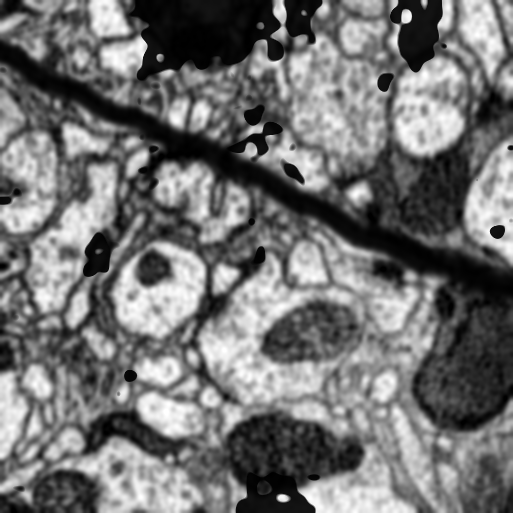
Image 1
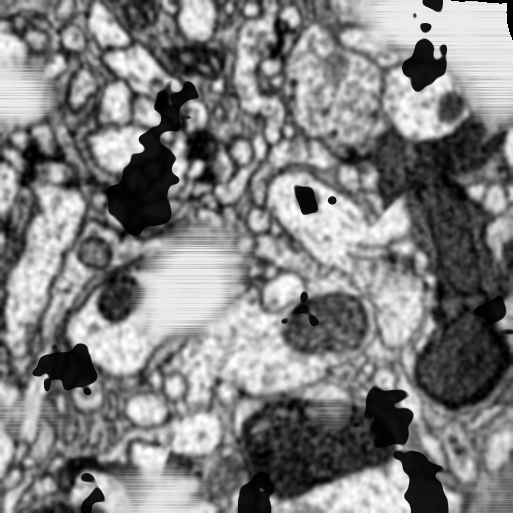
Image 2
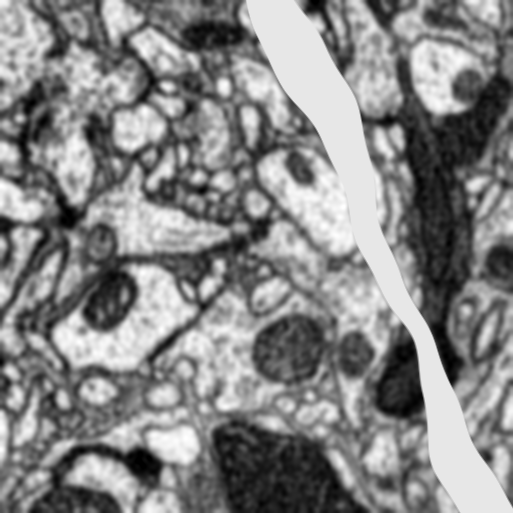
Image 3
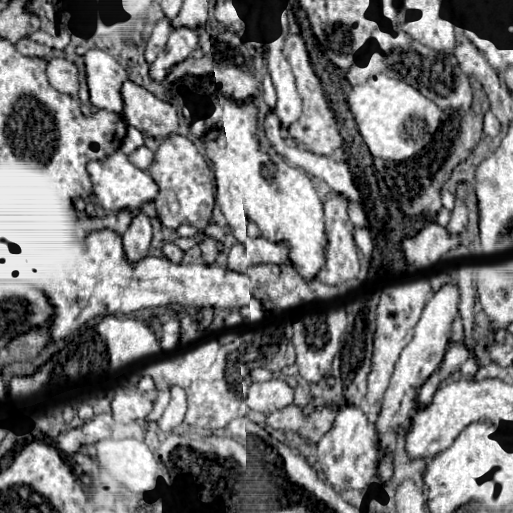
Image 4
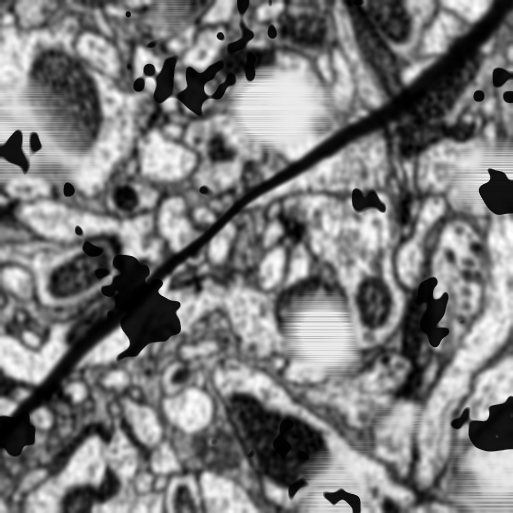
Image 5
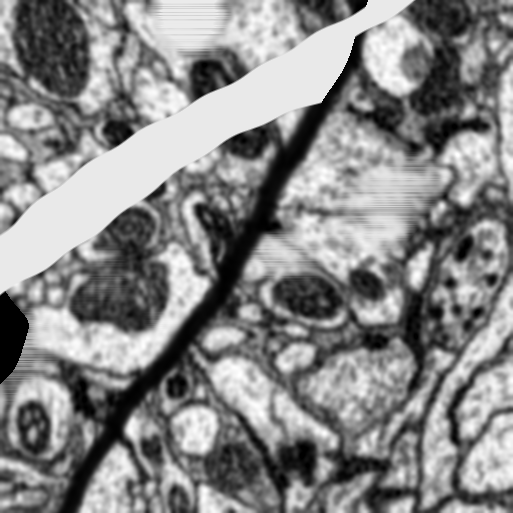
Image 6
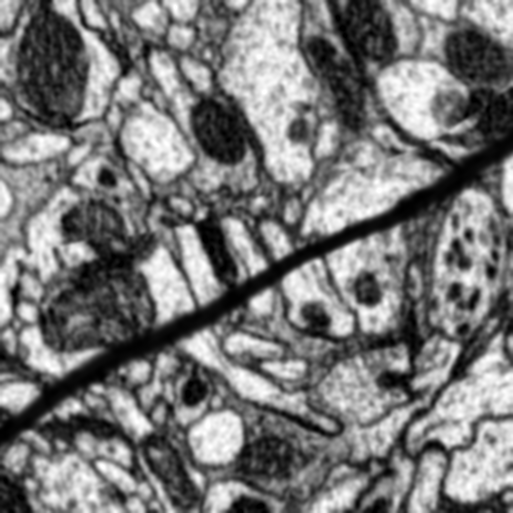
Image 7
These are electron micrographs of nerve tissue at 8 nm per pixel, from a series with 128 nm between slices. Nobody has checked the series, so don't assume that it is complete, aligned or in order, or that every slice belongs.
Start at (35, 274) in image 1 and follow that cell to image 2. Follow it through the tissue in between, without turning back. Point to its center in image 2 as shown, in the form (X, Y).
(50, 235)

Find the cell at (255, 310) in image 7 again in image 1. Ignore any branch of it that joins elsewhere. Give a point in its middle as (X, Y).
(305, 268)

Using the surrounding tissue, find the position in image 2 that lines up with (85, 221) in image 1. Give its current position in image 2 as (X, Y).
(49, 248)

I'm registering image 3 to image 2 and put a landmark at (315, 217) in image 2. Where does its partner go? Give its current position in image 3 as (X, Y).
(319, 203)

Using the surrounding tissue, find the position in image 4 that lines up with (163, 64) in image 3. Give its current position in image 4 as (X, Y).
(135, 118)

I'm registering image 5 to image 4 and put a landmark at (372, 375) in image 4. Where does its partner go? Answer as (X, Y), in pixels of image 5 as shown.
(437, 352)

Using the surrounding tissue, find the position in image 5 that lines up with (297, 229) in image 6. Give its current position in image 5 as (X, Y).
(318, 218)

